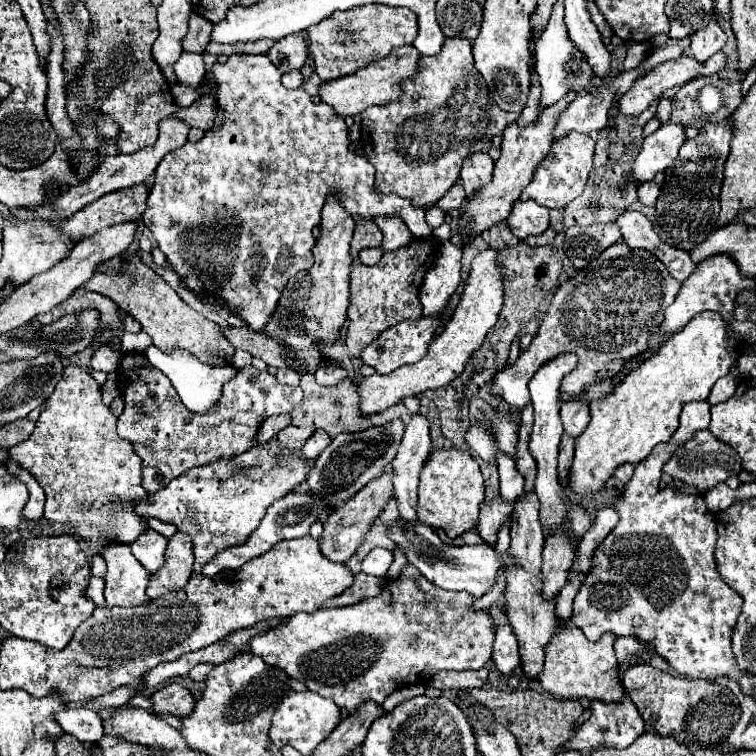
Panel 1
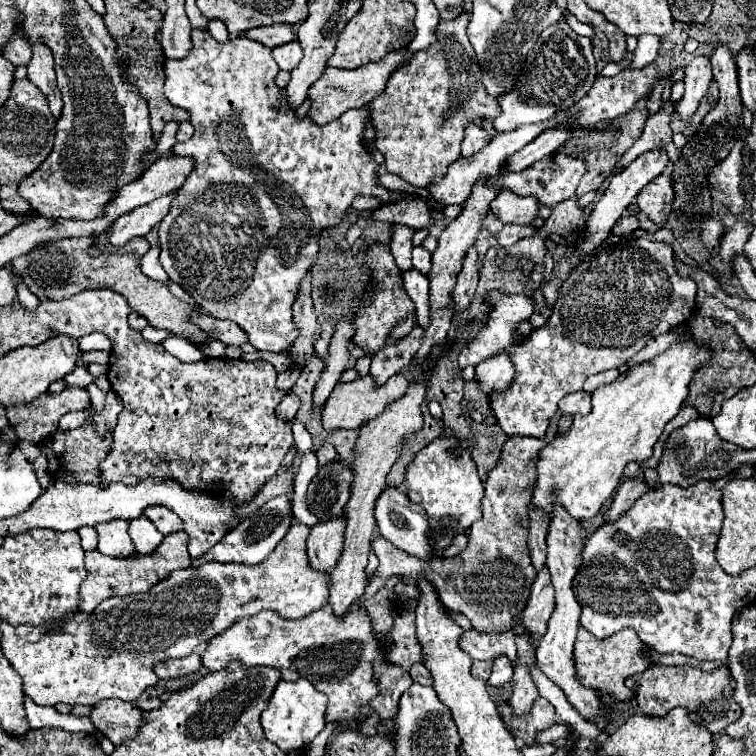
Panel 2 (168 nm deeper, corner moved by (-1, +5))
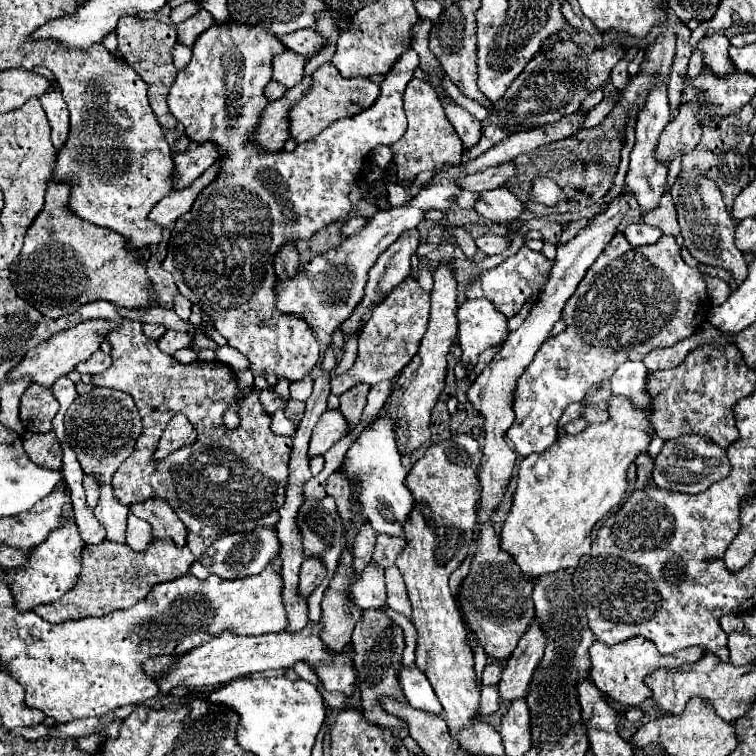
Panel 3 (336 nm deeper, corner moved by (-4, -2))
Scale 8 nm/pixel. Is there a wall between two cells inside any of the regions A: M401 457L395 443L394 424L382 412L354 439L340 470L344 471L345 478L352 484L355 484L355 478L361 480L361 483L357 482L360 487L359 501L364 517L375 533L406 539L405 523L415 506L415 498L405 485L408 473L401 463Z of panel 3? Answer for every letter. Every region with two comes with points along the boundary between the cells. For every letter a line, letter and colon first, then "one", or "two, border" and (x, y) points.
A: one

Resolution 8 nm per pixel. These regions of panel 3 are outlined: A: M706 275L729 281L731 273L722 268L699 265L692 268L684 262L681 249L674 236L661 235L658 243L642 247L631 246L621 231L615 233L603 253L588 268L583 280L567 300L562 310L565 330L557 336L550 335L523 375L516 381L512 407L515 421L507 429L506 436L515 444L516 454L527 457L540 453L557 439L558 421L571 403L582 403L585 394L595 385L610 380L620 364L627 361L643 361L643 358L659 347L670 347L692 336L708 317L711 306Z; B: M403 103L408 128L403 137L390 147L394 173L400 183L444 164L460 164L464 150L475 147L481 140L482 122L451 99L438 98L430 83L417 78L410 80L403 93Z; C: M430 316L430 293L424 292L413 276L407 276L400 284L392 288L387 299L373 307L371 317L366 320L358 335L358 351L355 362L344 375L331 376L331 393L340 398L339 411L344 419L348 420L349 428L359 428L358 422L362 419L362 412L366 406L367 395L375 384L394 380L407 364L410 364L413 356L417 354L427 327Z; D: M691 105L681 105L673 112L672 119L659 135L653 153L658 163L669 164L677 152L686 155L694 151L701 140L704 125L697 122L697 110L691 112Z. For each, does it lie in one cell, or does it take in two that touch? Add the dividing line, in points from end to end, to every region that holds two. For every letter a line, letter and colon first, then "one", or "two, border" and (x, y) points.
A: one
B: two, border (443, 100), (441, 102), (446, 118), (454, 128), (465, 149)
C: two, border (371, 387), (366, 382), (357, 382), (339, 396)
D: one

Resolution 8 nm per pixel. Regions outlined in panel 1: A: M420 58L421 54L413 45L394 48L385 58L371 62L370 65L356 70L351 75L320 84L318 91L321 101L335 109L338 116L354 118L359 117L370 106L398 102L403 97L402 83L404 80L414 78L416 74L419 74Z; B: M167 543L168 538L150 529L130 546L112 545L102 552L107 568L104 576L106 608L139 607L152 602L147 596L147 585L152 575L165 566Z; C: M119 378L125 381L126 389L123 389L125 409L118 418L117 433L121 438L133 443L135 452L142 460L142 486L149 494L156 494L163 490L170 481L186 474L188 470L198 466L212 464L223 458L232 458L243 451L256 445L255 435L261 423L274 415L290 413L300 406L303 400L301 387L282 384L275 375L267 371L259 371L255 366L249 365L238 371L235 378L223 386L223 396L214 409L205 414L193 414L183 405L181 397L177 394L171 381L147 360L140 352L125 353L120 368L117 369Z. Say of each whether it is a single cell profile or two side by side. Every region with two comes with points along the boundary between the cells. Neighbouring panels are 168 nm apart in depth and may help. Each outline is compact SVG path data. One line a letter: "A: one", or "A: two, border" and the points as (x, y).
A: one
B: two, border (130, 546), (132, 555), (151, 575)
C: one

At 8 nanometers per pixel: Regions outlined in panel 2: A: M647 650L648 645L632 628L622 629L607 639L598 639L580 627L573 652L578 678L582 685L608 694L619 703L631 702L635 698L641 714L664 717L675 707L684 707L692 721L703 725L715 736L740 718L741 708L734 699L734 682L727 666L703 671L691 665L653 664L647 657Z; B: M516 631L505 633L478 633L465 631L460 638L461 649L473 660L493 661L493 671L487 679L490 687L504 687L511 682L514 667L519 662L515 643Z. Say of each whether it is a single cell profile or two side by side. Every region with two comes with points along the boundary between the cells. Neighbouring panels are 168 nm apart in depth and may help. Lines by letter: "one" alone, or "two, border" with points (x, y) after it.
A: two, border (653, 664), (641, 672), (629, 676), (624, 681), (624, 684), (635, 697)
B: two, border (492, 660), (497, 656), (504, 655), (513, 667)

